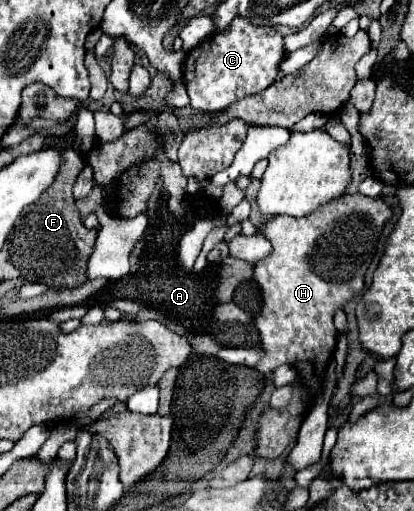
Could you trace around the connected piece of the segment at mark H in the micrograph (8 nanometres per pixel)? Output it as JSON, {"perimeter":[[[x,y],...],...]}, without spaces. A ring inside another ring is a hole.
{"perimeter":[[[360,192],[344,194],[342,198],[328,202],[322,210],[294,218],[294,216],[274,216],[262,222],[256,232],[260,232],[270,244],[270,258],[264,258],[254,266],[252,278],[262,290],[262,308],[256,314],[256,328],[260,332],[260,342],[264,356],[254,366],[258,372],[266,374],[268,368],[278,368],[280,364],[290,364],[302,376],[306,390],[310,390],[310,402],[314,402],[322,382],[326,368],[332,360],[332,352],[336,348],[336,328],[332,326],[332,316],[338,308],[342,308],[352,296],[356,296],[364,286],[364,274],[372,262],[378,236],[392,216],[392,210],[380,198],[368,198]]]}

